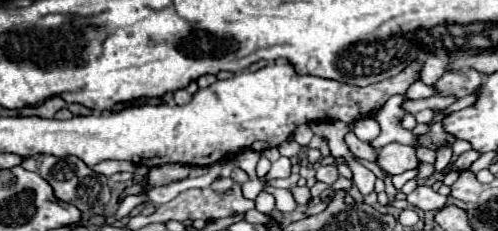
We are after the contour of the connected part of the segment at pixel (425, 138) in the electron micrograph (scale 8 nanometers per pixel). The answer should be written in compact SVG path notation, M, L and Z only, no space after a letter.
M442 123L418 124L413 132L419 136L419 144L433 150L442 145L452 146L457 141L454 136L444 131Z

